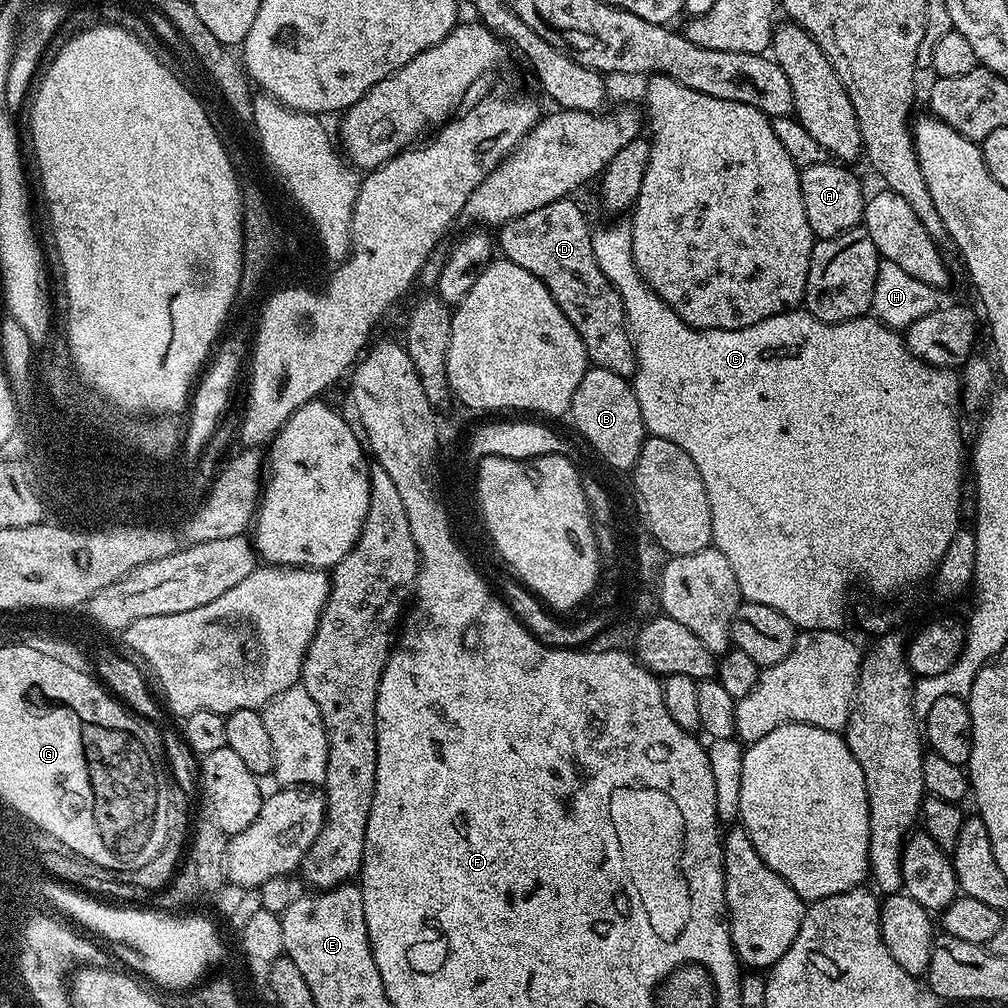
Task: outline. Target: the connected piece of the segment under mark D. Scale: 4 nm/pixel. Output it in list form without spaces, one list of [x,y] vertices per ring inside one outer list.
[[[565,198],[550,202],[550,206],[530,210],[530,214],[499,225],[499,251],[500,248],[504,251],[501,252],[503,259],[522,266],[550,290],[550,298],[558,302],[558,310],[562,310],[570,326],[578,330],[578,338],[582,338],[582,346],[595,367],[625,378],[635,377],[636,347],[628,331],[624,303],[594,258],[593,229],[588,229],[588,220],[574,201]]]

